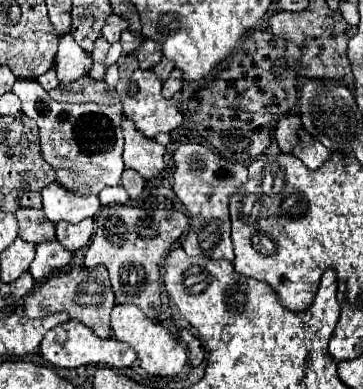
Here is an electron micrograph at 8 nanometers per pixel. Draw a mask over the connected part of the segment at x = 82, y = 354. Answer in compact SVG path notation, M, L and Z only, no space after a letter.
M76 319L52 327L40 343L40 353L52 365L66 369L82 367L82 365L106 365L114 369L124 369L130 367L132 361L136 359L136 351L128 343L120 343L116 339L100 339L90 327L82 325L82 321Z

